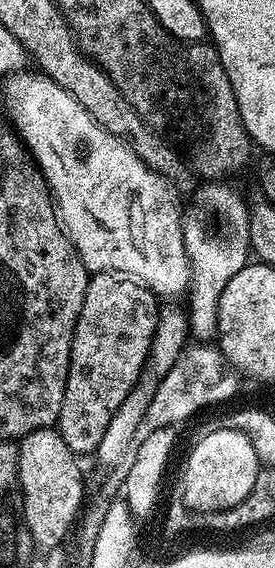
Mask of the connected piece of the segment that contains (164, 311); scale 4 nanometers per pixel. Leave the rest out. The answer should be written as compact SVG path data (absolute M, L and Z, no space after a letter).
M166 302L159 307L156 330L154 331L152 346L150 347L146 364L142 367L142 372L138 376L137 382L132 386L132 390L124 398L124 402L120 402L116 414L112 414L112 422L108 422L108 430L104 430L104 438L100 438L96 459L102 464L118 466L122 459L124 459L123 461L127 459L128 453L135 445L136 429L140 425L140 420L143 418L149 402L152 401L153 394L156 393L160 382L176 366L177 360L181 358L182 353L188 347L190 318L187 309L183 305L181 308L180 305L174 303L178 302Z

